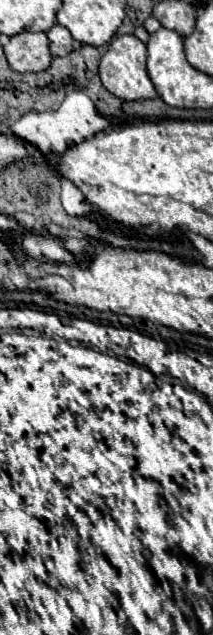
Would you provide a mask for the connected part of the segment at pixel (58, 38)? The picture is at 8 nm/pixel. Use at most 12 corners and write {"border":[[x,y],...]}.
{"border":[[61,24],[49,32],[49,46],[55,56],[73,50],[73,36]]}

